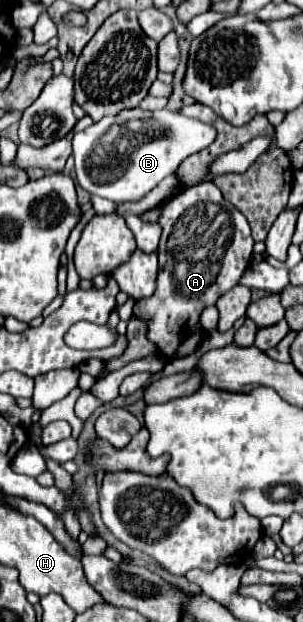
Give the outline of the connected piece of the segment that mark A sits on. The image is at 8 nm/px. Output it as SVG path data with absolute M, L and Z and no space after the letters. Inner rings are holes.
M210 182L198 184L182 192L182 196L174 198L162 210L158 224L162 226L162 238L158 248L158 288L154 296L138 300L138 306L154 304L154 324L150 322L148 336L158 346L158 352L166 358L184 358L192 354L204 338L204 330L198 322L200 312L206 306L216 304L218 296L222 296L240 282L252 258L254 242L244 214L238 208L234 208L228 200L224 200L222 192ZM194 252L198 252L196 258Z

